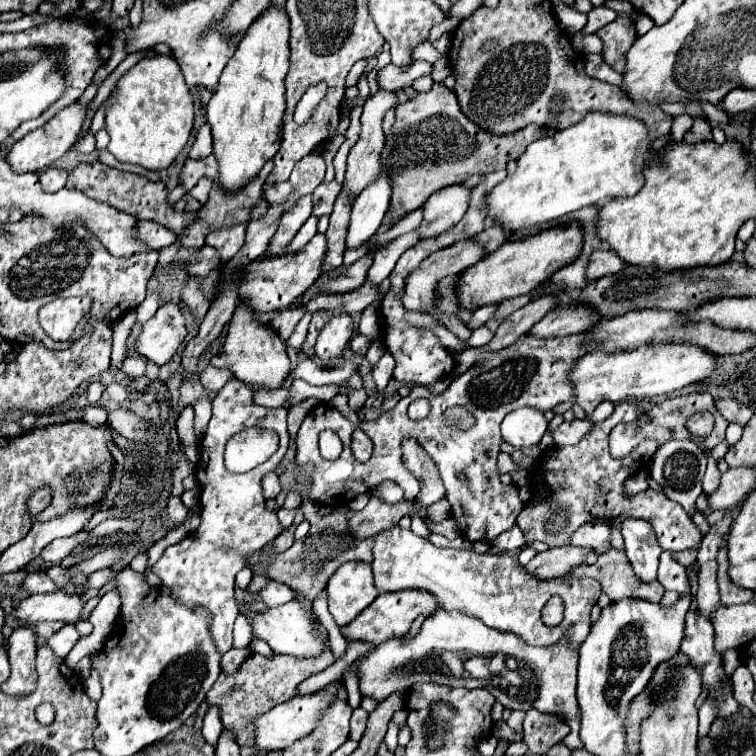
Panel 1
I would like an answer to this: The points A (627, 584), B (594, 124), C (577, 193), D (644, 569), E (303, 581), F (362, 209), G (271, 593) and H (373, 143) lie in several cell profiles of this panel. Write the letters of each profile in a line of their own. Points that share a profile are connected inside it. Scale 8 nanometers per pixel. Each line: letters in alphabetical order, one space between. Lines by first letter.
A
B C
D
E
F
G
H

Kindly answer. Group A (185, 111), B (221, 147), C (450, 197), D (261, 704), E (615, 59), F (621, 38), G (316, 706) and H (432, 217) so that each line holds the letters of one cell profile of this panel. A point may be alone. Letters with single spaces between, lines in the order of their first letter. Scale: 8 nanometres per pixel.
A
B
C H
D
E F
G

